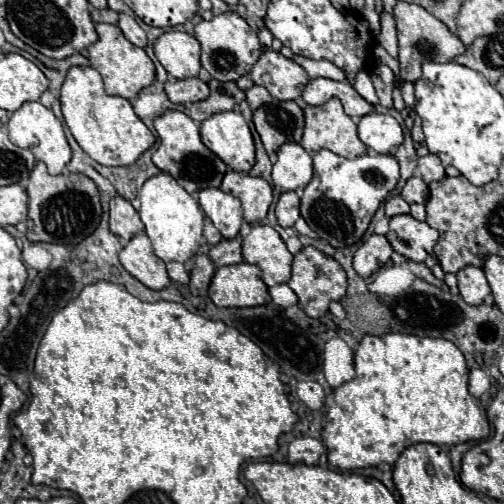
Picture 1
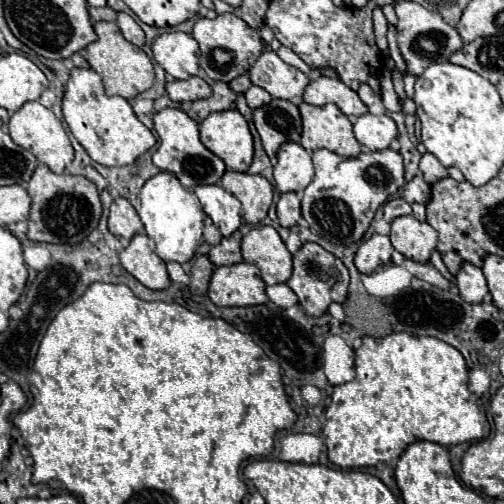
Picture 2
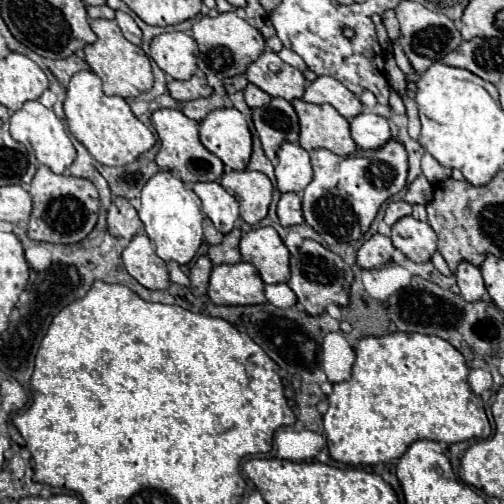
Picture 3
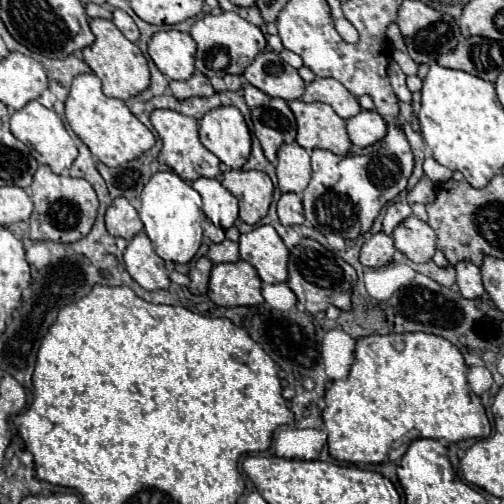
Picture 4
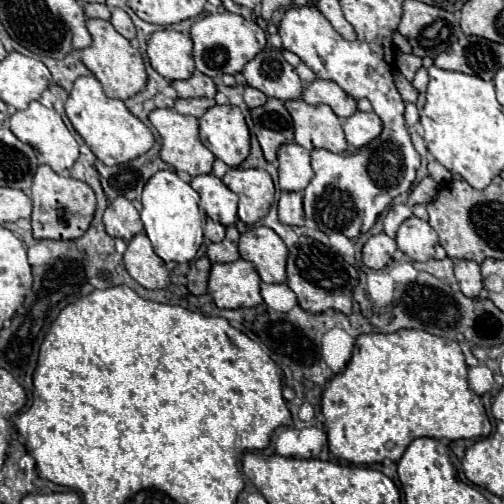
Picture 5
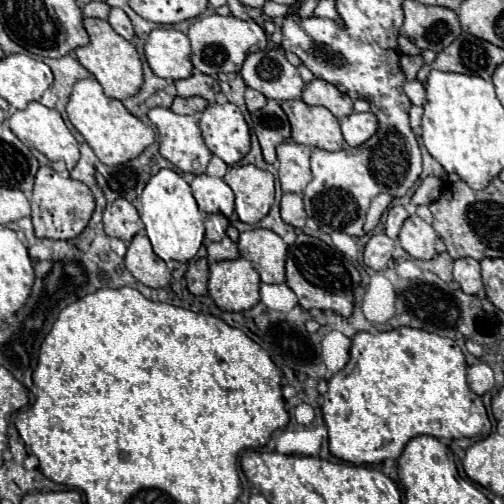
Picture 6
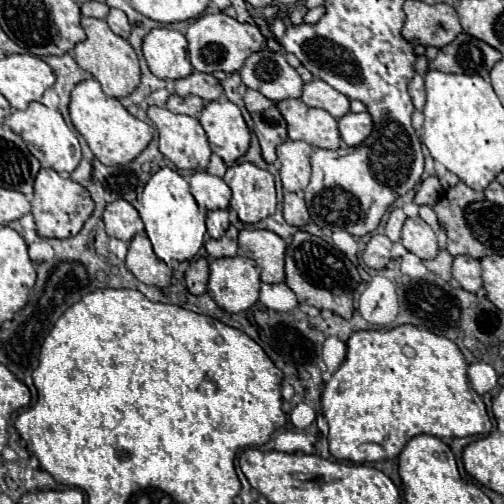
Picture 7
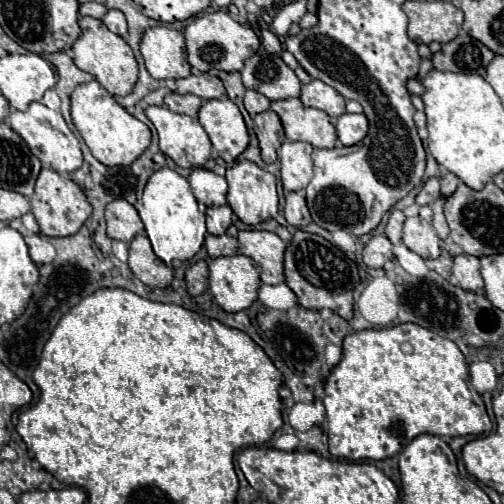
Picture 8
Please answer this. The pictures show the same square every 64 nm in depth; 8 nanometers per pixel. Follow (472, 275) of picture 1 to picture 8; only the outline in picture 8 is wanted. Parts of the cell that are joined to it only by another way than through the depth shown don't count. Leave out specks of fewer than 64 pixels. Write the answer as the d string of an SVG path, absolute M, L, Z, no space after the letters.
M456 256L452 266L452 276L458 280L458 284L464 290L478 292L484 286L482 274L480 274L480 260L476 256Z

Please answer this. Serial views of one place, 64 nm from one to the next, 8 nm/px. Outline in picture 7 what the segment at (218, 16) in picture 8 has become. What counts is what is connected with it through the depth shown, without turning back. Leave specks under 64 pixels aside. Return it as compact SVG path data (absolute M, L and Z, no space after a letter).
M204 14L200 18L196 18L188 32L186 32L186 40L188 40L188 54L190 54L190 62L198 72L238 72L244 66L244 60L258 52L262 48L262 44L266 44L266 38L262 36L260 28L256 24L248 24L248 22L238 22L236 18L224 16L224 14Z

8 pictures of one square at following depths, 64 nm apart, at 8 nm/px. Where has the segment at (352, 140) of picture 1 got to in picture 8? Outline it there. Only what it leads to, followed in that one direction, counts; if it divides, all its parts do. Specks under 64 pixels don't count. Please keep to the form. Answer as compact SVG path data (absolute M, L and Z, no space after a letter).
M298 98L272 102L272 110L280 116L286 136L302 140L314 148L334 148L338 142L332 118L316 108L304 106Z

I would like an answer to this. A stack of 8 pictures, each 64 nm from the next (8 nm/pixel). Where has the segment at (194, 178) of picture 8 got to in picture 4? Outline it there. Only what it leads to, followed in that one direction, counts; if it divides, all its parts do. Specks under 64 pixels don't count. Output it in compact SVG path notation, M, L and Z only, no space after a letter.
M198 178L192 188L202 196L204 214L218 228L228 230L238 218L238 200L216 178Z

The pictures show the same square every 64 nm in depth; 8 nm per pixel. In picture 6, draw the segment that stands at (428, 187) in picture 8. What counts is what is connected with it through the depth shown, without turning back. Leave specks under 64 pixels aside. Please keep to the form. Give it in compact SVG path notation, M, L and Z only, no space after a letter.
M428 176L428 178L424 178L420 182L420 186L412 194L410 202L416 204L416 206L418 204L430 204L430 202L434 202L434 200L440 198L440 192L442 192L442 182L436 176Z

